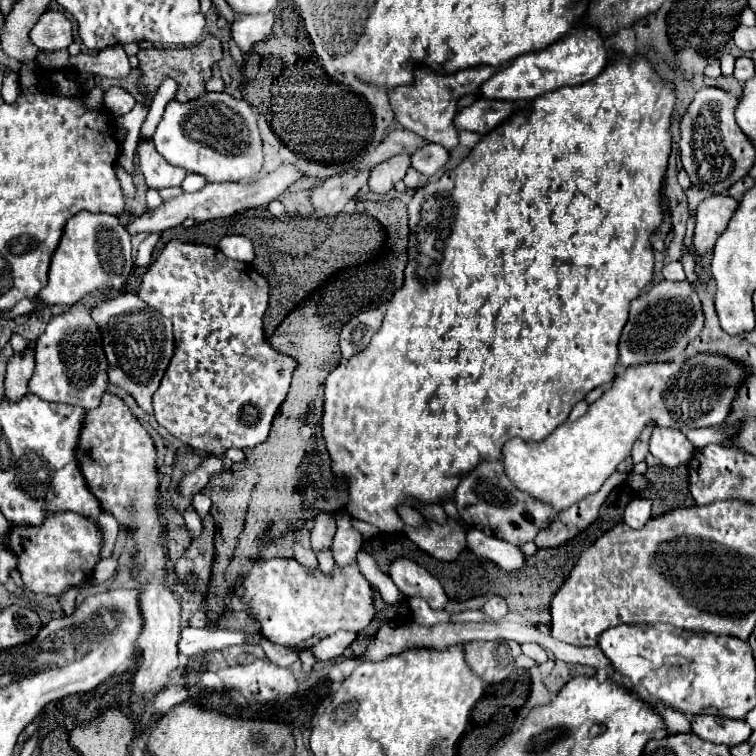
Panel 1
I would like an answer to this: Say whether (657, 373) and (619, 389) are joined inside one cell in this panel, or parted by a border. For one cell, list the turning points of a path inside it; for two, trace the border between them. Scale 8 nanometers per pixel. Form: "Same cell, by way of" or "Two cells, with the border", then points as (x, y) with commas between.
Same cell, by way of (637, 379)

